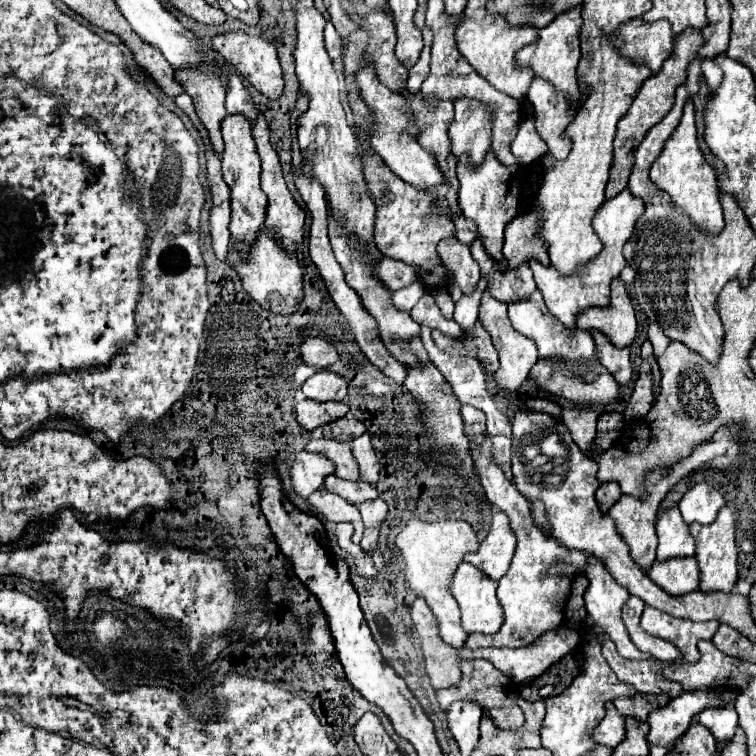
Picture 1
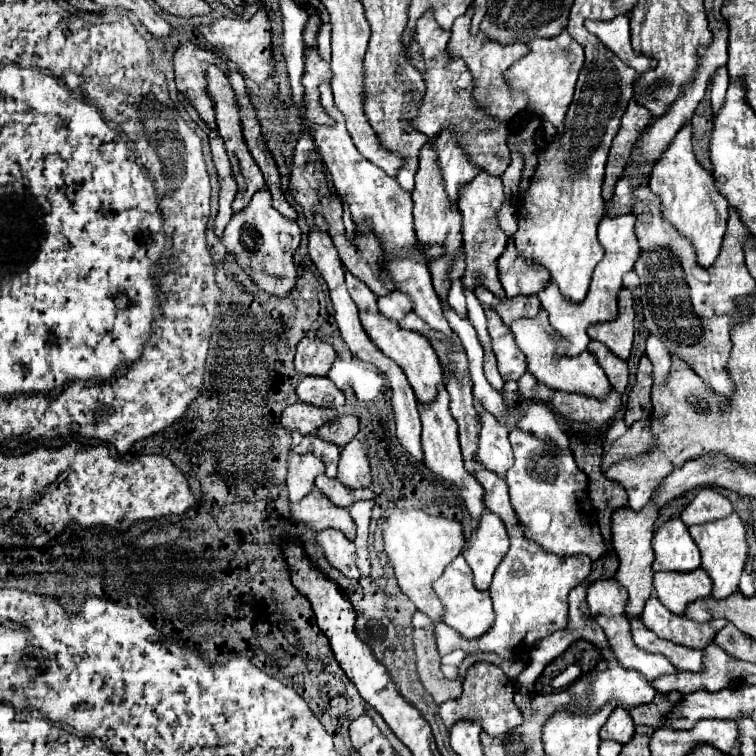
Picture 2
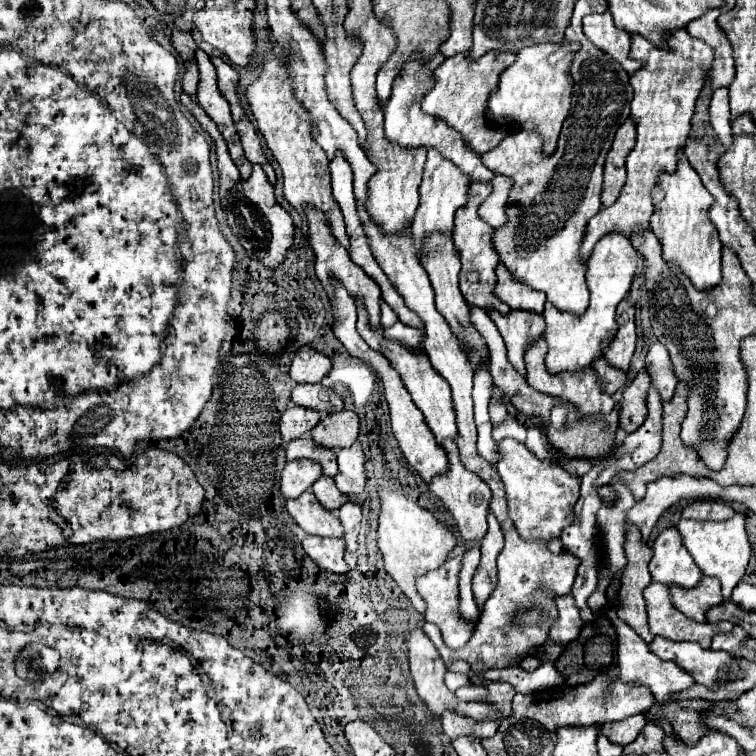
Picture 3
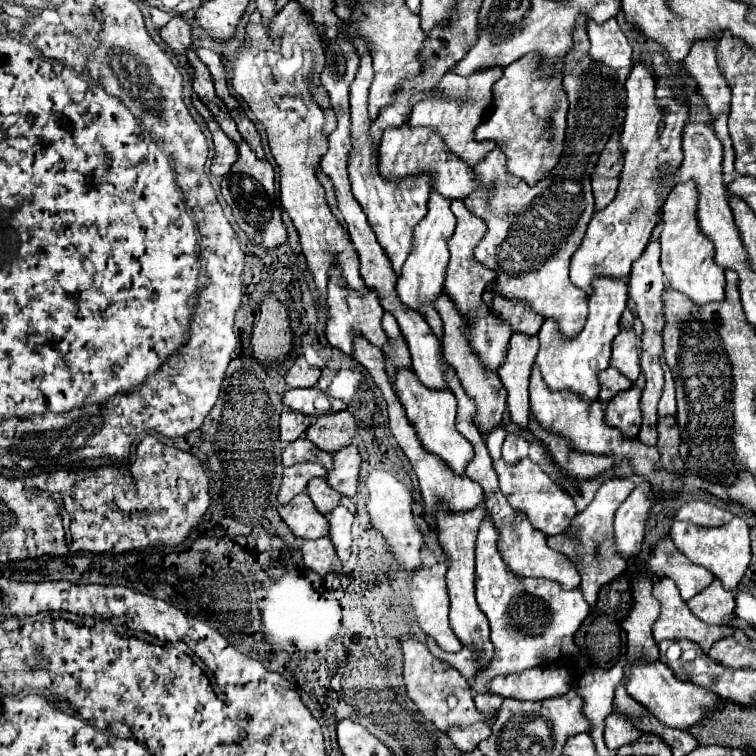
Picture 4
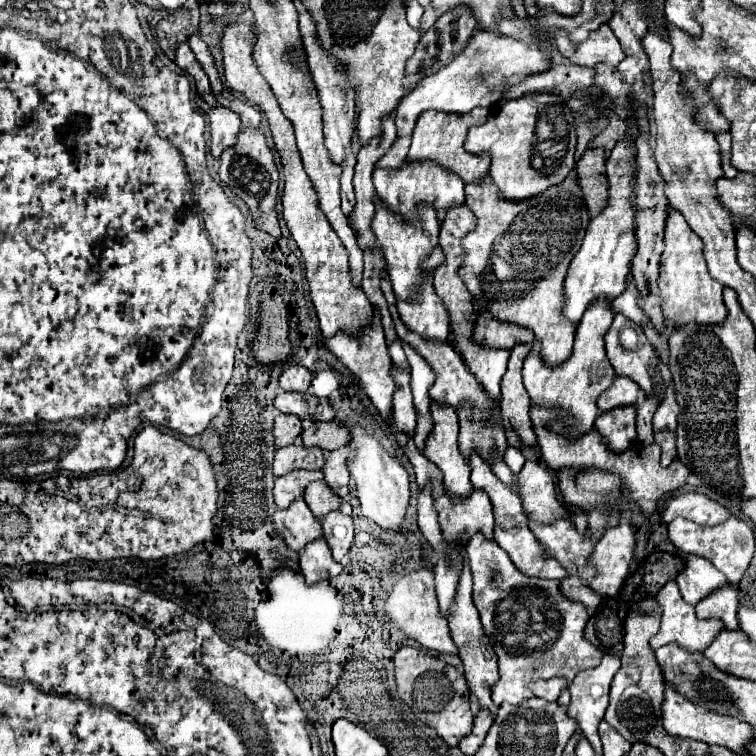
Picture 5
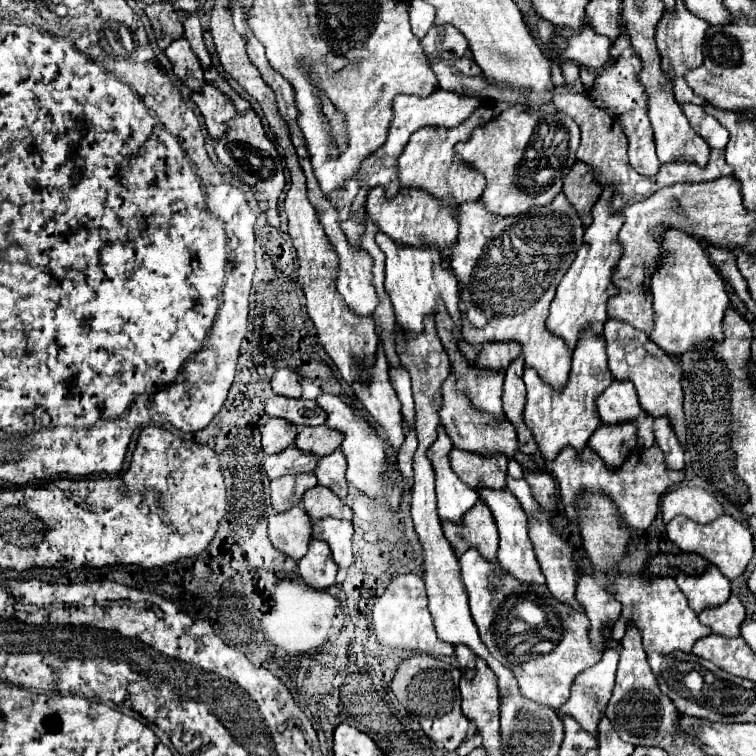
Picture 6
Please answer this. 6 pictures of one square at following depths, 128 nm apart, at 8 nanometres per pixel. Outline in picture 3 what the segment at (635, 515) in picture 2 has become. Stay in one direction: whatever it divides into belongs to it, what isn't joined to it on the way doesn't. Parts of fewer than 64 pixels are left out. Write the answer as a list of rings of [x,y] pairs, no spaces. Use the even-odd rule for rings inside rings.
[[[630,526],[626,530],[624,552],[628,564],[620,576],[620,590],[618,590],[618,618],[624,620],[644,642],[652,642],[652,634],[648,630],[646,606],[642,598],[642,590],[650,584],[648,562],[652,558],[652,548],[642,540],[640,530]]]

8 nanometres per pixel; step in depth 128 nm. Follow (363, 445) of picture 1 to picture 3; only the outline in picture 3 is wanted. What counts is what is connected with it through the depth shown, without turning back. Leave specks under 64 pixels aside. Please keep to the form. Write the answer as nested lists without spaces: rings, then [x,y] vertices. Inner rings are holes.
[[[360,442],[338,450],[338,474],[334,476],[336,486],[342,494],[354,496],[364,492],[366,472],[364,472],[364,452]]]

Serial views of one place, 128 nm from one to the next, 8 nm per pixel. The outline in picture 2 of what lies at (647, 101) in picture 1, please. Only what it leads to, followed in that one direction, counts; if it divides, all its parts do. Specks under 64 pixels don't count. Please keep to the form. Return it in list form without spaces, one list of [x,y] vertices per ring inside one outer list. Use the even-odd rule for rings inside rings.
[[[634,96],[622,116],[620,130],[610,148],[610,156],[608,156],[608,164],[606,164],[606,178],[604,178],[604,186],[602,186],[602,196],[606,202],[612,200],[616,182],[624,176],[624,168],[630,162],[632,148],[634,148],[638,136],[642,134],[642,130],[648,128],[650,120],[652,120],[652,114],[646,107],[640,106]]]

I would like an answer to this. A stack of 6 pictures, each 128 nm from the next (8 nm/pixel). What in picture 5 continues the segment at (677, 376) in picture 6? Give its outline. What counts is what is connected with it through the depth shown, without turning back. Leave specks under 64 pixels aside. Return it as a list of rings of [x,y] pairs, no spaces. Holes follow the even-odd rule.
[[[616,322],[610,328],[610,332],[606,334],[608,360],[614,366],[618,376],[628,376],[648,394],[654,388],[654,380],[650,378],[650,368],[654,368],[658,364],[658,356],[656,356],[654,348],[650,346],[650,342],[646,340],[644,334],[638,340],[636,350],[622,348],[622,344],[620,344],[620,332],[622,330],[624,330],[624,324]]]

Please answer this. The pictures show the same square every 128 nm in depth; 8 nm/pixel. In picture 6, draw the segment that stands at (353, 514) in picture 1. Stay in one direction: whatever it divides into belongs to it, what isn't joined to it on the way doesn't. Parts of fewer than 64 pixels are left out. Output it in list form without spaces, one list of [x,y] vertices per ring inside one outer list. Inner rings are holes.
[[[298,504],[286,512],[272,514],[268,518],[268,534],[276,550],[284,552],[292,560],[300,560],[312,540],[312,520]]]

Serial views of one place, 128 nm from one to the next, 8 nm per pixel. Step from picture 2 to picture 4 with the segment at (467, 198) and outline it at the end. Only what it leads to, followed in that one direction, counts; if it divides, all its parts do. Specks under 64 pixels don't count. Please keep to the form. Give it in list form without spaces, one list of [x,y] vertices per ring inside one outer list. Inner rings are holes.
[[[454,200],[452,202],[452,212],[458,220],[456,230],[452,234],[452,238],[448,240],[448,248],[450,248],[450,262],[448,262],[448,270],[446,270],[446,280],[444,280],[444,290],[448,292],[448,296],[454,300],[454,304],[458,306],[458,310],[462,312],[464,320],[466,320],[466,336],[472,344],[472,350],[480,356],[480,360],[484,362],[484,366],[488,370],[498,370],[502,360],[504,360],[504,352],[508,346],[508,340],[512,336],[512,328],[508,328],[508,324],[504,324],[504,320],[498,320],[496,314],[490,312],[490,308],[482,302],[482,292],[488,286],[488,282],[492,282],[496,278],[496,272],[492,272],[490,268],[486,268],[484,264],[480,264],[474,258],[474,248],[476,244],[484,238],[486,234],[486,224],[482,218],[474,216],[466,206],[464,200]]]

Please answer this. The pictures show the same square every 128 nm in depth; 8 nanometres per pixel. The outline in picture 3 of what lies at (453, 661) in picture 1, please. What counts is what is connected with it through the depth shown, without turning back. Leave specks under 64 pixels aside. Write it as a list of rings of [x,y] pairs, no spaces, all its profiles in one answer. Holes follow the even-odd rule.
[[[414,628],[410,632],[410,638],[408,638],[408,648],[410,648],[410,672],[412,672],[412,678],[414,678],[414,684],[416,684],[416,690],[420,694],[420,698],[426,702],[426,706],[436,714],[440,716],[444,710],[454,710],[458,714],[466,714],[466,716],[472,716],[476,720],[486,720],[486,718],[494,718],[494,708],[488,706],[488,704],[470,704],[470,702],[464,702],[464,700],[458,700],[456,694],[452,694],[446,684],[444,684],[444,674],[446,674],[446,666],[436,650],[436,646],[430,642],[430,638],[422,632],[422,628]]]

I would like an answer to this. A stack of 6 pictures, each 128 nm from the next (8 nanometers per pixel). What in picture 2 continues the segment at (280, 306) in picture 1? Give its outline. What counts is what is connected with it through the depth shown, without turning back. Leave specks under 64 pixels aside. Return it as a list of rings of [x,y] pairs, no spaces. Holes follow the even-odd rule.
[[[260,190],[252,198],[248,208],[244,208],[242,212],[232,216],[228,228],[224,230],[222,244],[236,258],[236,264],[244,272],[250,274],[252,282],[260,290],[264,290],[272,296],[284,298],[296,286],[296,266],[294,266],[292,254],[300,244],[300,228],[296,222],[284,220],[284,216],[280,216],[272,208],[268,190]]]

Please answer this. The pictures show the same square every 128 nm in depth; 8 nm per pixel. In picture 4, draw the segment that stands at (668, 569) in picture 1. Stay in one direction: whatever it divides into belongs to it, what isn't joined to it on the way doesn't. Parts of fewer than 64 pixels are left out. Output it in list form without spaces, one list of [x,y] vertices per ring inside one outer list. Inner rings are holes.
[[[712,580],[712,584],[706,588],[706,590],[702,590],[700,594],[696,594],[694,598],[690,598],[688,602],[686,602],[686,606],[690,608],[690,612],[696,616],[696,618],[700,618],[702,622],[706,622],[706,624],[728,624],[732,618],[734,618],[734,592],[728,592],[728,590],[724,590],[724,586],[720,584],[720,580]]]

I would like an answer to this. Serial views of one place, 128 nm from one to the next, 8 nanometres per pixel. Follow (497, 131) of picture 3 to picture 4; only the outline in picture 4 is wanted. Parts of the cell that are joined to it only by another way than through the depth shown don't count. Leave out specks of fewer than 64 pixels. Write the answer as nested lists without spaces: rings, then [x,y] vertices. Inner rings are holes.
[[[496,66],[480,70],[480,72],[470,74],[470,76],[444,74],[436,92],[446,94],[450,100],[440,100],[440,98],[434,98],[434,94],[432,94],[432,98],[416,102],[412,108],[412,114],[410,114],[410,124],[412,126],[428,126],[428,128],[436,130],[454,154],[458,154],[470,166],[476,166],[480,160],[484,160],[488,150],[496,147],[494,140],[478,142],[474,138],[474,130],[476,130],[476,126],[482,124],[482,120],[486,116],[486,108],[492,102],[492,84],[500,76],[502,76],[502,68],[496,68]]]

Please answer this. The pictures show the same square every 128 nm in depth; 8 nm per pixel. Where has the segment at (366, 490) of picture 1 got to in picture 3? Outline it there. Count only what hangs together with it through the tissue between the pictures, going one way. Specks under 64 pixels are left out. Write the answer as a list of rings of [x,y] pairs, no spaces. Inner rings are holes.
[[[320,476],[320,478],[312,484],[312,490],[314,490],[318,502],[320,502],[326,510],[336,510],[336,508],[340,508],[342,504],[348,502],[348,496],[344,496],[344,494],[336,488],[334,478]]]

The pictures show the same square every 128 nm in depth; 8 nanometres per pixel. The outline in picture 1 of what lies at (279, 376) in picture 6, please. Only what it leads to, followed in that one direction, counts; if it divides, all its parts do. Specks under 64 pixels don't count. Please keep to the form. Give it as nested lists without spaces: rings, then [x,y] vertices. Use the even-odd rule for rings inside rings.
[[[306,338],[302,344],[302,360],[306,364],[318,366],[318,368],[326,368],[332,366],[334,362],[338,362],[338,352],[334,348],[332,342],[328,342],[326,338]]]

